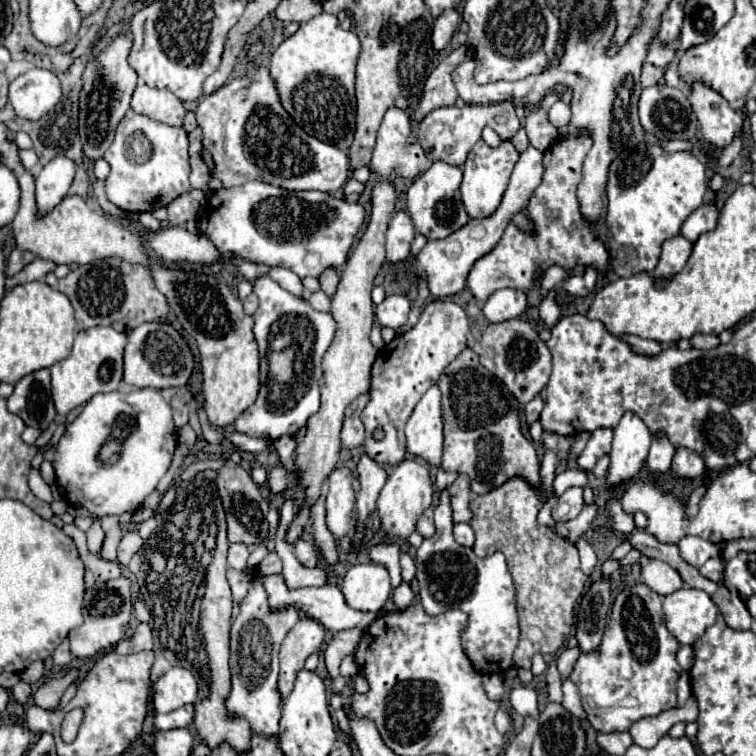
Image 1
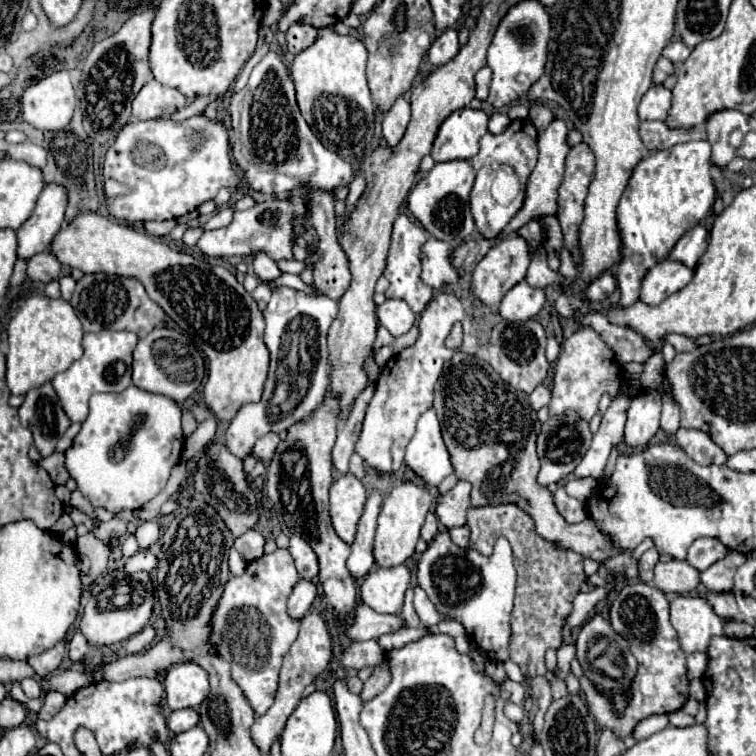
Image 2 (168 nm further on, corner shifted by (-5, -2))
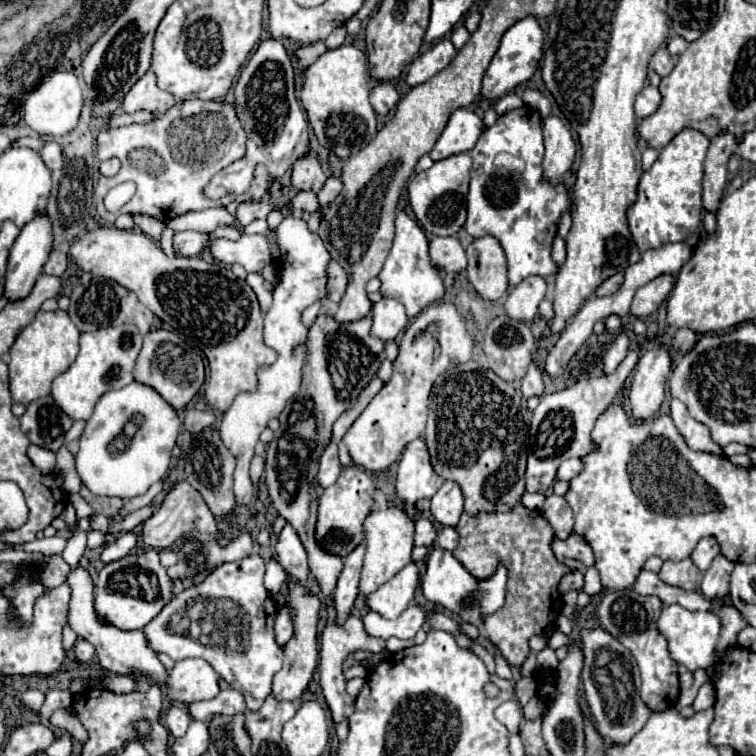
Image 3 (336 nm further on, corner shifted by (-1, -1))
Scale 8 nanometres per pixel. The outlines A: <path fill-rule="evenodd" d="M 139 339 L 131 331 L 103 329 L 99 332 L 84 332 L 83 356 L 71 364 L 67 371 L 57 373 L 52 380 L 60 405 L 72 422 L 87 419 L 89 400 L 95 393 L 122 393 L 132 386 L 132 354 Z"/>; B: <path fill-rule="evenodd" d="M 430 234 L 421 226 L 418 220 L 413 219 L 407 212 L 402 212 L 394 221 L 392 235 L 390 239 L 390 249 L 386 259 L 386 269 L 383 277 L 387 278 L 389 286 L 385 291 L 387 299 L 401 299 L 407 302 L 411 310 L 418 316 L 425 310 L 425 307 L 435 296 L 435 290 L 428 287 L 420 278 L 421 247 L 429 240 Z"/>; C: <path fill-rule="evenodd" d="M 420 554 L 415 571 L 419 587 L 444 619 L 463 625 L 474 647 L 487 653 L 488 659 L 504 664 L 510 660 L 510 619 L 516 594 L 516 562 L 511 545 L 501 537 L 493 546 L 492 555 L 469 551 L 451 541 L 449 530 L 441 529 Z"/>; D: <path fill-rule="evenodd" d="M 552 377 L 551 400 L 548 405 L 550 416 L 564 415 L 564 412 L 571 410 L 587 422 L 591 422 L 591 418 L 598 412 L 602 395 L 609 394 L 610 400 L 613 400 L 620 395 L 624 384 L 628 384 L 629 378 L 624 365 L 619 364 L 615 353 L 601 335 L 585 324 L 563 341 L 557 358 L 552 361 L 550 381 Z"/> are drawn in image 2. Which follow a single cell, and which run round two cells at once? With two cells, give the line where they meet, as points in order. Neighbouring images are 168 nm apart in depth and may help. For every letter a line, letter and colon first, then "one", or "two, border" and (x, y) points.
A: one
B: one
C: one
D: one

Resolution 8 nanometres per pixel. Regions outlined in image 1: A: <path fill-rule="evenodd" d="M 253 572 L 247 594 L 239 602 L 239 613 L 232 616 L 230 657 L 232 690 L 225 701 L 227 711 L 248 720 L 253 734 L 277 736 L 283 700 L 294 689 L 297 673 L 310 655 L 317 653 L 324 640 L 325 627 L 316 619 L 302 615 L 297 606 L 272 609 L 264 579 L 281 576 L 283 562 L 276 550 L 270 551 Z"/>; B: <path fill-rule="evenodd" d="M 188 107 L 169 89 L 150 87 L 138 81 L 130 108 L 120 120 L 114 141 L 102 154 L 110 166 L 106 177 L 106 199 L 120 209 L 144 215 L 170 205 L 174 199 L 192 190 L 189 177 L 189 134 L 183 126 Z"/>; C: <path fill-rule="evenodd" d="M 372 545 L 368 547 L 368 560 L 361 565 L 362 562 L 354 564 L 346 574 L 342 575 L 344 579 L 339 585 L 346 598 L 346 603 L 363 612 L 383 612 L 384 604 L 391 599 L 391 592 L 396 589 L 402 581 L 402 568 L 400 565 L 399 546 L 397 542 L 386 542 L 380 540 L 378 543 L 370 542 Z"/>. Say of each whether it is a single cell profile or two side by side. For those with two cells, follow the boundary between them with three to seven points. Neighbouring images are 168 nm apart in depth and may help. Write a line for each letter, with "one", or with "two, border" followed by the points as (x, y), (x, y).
A: two, border (302, 615), (286, 633), (278, 649), (276, 686), (281, 699)
B: two, border (130, 108), (135, 112), (146, 114), (161, 122), (182, 126)
C: two, border (367, 560), (380, 562), (385, 566), (393, 588)

